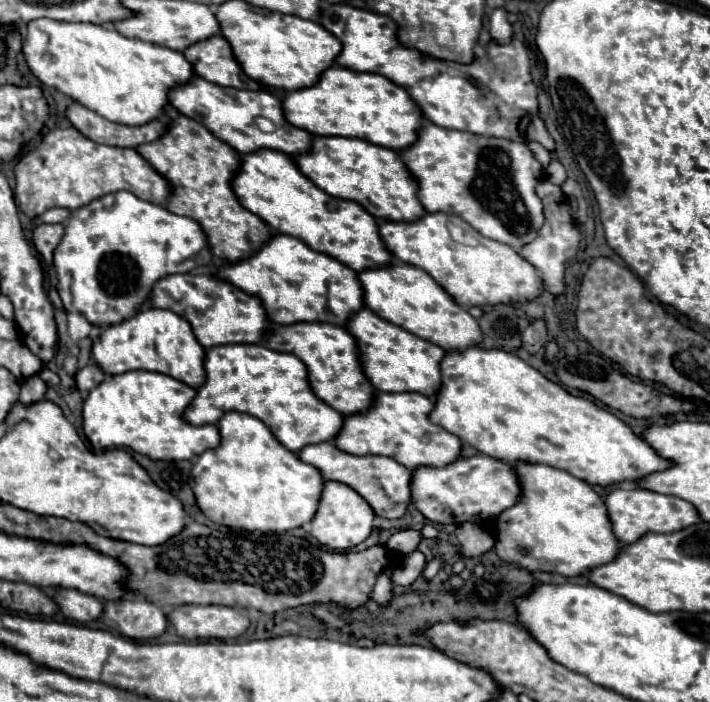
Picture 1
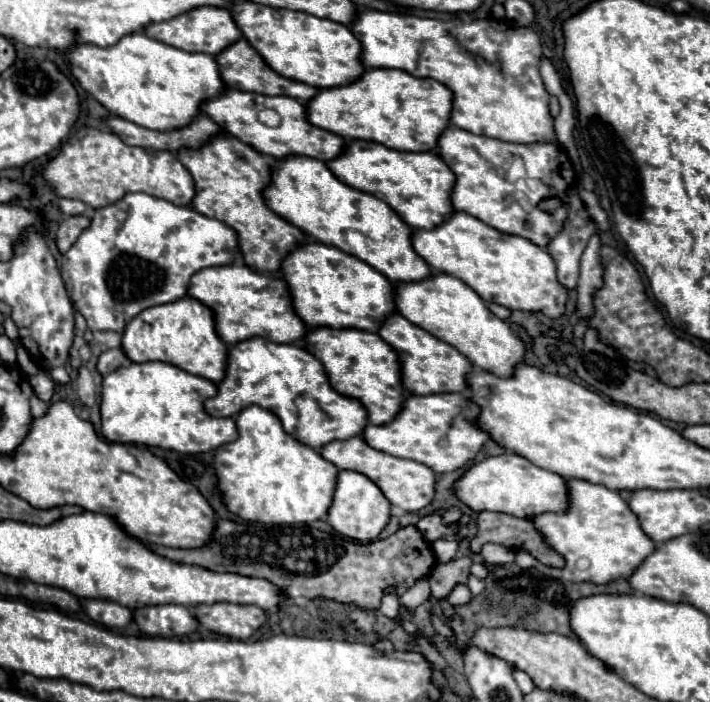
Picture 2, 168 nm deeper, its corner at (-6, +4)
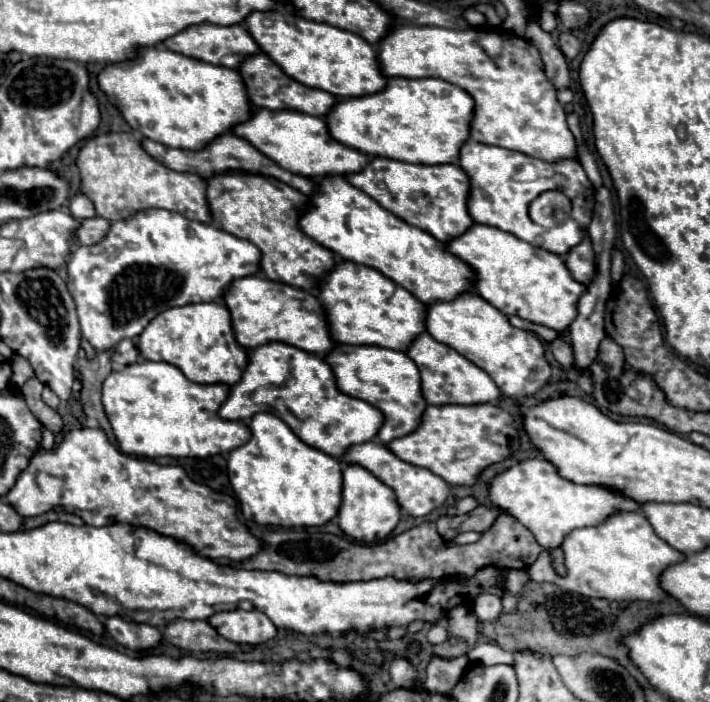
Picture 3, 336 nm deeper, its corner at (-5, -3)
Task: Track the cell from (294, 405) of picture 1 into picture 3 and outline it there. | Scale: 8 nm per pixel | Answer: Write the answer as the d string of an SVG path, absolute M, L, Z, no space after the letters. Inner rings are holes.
M269 342L249 352L243 378L231 388L219 416L225 420L247 420L263 410L277 414L305 444L335 458L343 456L349 446L375 438L383 424L383 412L379 408L351 398L337 388L333 370L323 356L283 342Z

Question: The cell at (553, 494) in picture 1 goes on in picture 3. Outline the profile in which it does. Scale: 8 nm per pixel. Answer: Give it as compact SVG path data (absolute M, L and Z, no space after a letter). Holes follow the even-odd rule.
M619 512L609 516L601 526L577 528L565 536L561 548L567 574L559 576L553 568L553 560L537 560L527 568L531 580L553 582L569 592L605 600L663 602L667 592L661 588L661 572L665 572L669 564L685 560L685 554L677 552L673 546L661 540L649 520L639 512Z

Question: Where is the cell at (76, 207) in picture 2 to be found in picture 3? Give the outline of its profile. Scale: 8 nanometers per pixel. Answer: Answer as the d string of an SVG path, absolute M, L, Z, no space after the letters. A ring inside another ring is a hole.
M77 194L71 198L71 214L77 220L85 220L85 218L93 218L95 216L95 206L93 202L85 196L85 194Z

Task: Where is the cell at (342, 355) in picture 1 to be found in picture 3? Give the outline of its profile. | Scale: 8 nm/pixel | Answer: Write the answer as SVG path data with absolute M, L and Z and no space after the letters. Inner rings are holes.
M337 344L325 360L335 372L337 386L341 392L365 400L379 408L385 414L385 422L379 430L379 438L383 444L389 444L395 438L407 436L417 428L421 422L421 416L427 408L427 402L421 394L421 374L417 364L399 350L389 350L381 346L349 346L349 344Z

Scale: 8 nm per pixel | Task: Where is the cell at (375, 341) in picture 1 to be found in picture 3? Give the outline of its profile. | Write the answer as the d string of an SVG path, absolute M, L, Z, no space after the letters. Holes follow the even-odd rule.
M421 334L415 338L411 348L407 350L407 356L419 366L421 372L421 384L423 384L423 396L433 406L443 404L485 404L485 402L497 402L501 398L501 390L497 384L493 384L491 376L469 362L465 356L461 356L451 346L437 342L431 334ZM447 350L447 356L445 356ZM447 380L447 382L445 382Z

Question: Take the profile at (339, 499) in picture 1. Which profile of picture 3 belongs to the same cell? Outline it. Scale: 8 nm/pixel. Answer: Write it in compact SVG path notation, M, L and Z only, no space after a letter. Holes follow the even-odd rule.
M347 464L347 468L343 470L343 504L337 516L339 526L347 536L365 544L373 544L385 540L395 530L401 518L401 506L395 492L377 476L373 476L367 468L359 464Z

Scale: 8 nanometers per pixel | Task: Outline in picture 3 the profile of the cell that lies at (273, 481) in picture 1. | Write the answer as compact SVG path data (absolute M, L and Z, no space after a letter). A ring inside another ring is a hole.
M259 412L257 416L253 416L249 428L253 432L251 440L235 448L227 460L229 480L241 502L245 520L283 528L327 524L337 514L341 504L341 464L333 456L301 442L279 416L273 416L273 412Z

